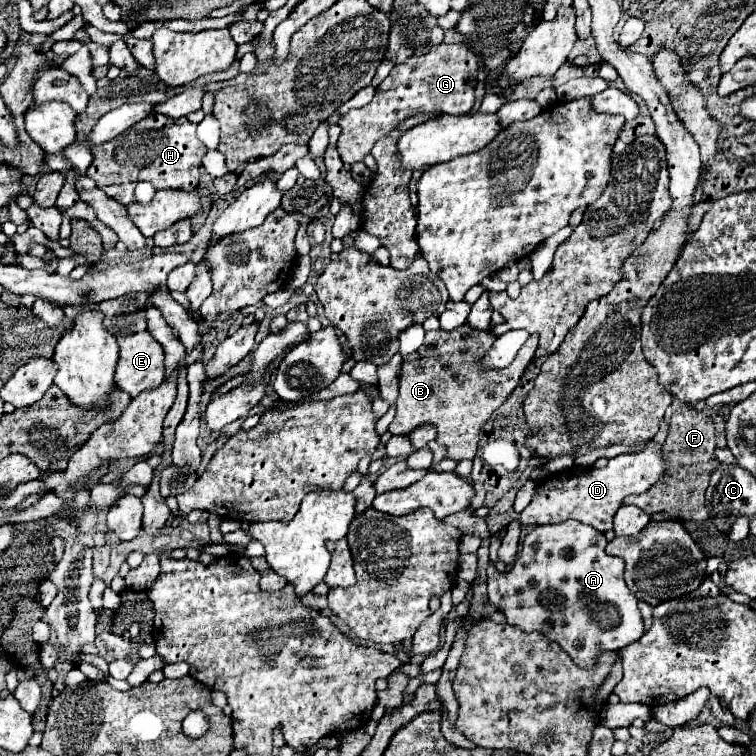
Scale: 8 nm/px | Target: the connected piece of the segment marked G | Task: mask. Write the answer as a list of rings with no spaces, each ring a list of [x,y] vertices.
[[[439,44],[425,56],[413,56],[405,64],[395,64],[391,74],[377,88],[371,104],[349,110],[339,118],[341,136],[337,150],[341,160],[345,164],[361,162],[381,136],[387,136],[399,122],[419,112],[441,110],[443,114],[467,114],[475,104],[475,86],[481,66],[483,58],[465,44]]]

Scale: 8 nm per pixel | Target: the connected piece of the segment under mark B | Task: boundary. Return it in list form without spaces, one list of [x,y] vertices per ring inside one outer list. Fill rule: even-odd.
[[[467,324],[453,330],[443,332],[435,330],[427,334],[425,350],[419,354],[433,354],[429,358],[413,358],[403,364],[403,372],[399,378],[399,400],[397,400],[397,416],[389,426],[391,434],[407,436],[421,422],[431,422],[437,432],[437,442],[447,448],[447,458],[451,460],[473,460],[477,452],[477,434],[481,426],[491,418],[495,408],[499,408],[505,398],[515,390],[523,370],[531,362],[539,336],[531,334],[525,346],[519,350],[517,358],[511,366],[503,370],[485,370],[479,366],[479,358],[493,346],[491,332],[473,332]],[[429,340],[437,340],[431,344]],[[459,386],[459,388],[457,388]],[[465,386],[465,388],[463,388]]]

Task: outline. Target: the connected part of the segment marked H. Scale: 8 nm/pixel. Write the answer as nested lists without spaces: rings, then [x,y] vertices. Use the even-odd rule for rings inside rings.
[[[157,114],[157,116],[141,120],[141,124],[135,124],[133,128],[129,128],[129,132],[123,132],[121,136],[93,148],[93,162],[87,170],[87,176],[91,176],[107,196],[111,196],[113,200],[121,204],[135,202],[135,186],[139,182],[151,182],[155,190],[193,192],[199,184],[199,166],[201,166],[201,158],[205,156],[205,152],[207,152],[207,146],[199,142],[195,134],[195,124],[191,124],[187,118],[175,120],[175,118]]]

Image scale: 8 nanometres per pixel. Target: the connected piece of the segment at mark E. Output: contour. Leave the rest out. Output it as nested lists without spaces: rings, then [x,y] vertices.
[[[147,330],[133,336],[117,338],[121,348],[121,360],[117,364],[117,386],[131,398],[145,390],[161,386],[165,378],[165,354],[163,348]]]

